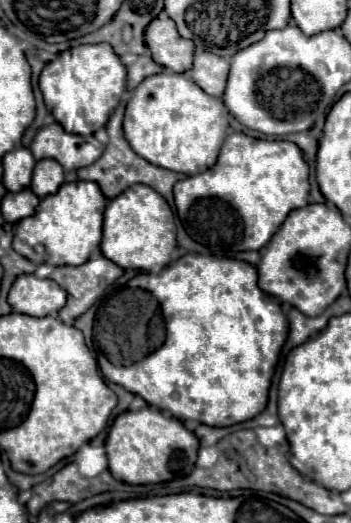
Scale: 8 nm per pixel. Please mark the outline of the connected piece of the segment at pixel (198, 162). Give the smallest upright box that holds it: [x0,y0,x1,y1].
[125,71,231,175]

